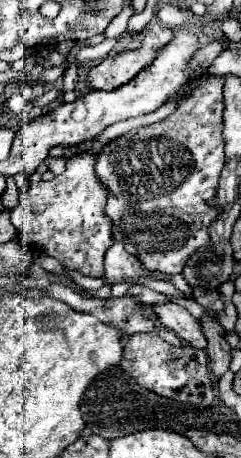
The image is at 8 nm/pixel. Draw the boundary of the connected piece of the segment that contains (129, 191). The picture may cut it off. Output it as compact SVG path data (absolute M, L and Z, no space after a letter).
M209 76L187 98L183 98L175 112L163 122L143 126L121 134L103 146L97 154L95 172L101 184L107 188L105 214L111 218L111 234L115 242L121 242L127 252L137 256L145 268L153 268L165 274L179 274L187 256L199 246L209 244L207 228L217 218L219 210L209 206L207 200L215 196L219 174L225 166L223 154L223 84L225 78Z

